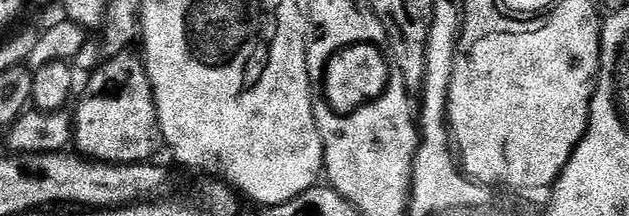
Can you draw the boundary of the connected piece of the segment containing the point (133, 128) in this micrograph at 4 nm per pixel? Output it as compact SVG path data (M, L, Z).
M125 52L115 58L105 59L96 70L89 75L86 91L79 93L78 107L72 110L72 146L84 158L93 158L96 162L112 162L129 164L145 162L153 159L154 141L160 138L158 129L158 113L154 104L152 84L146 75L146 64L134 52Z

